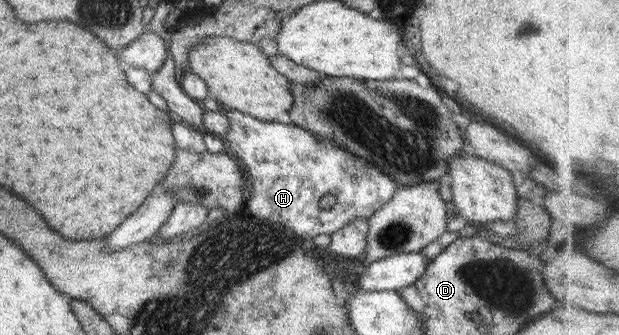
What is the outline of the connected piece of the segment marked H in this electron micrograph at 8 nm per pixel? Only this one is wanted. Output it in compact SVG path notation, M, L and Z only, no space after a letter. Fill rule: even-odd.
M221 108L221 111L229 121L227 132L220 136L226 151L247 168L246 176L249 178L249 184L246 190L246 202L249 212L257 218L281 224L293 230L297 236L315 238L319 234L332 235L358 218L368 219L381 206L391 201L399 187L392 178L373 168L371 164L365 164L365 160L347 152L334 140L328 138L321 140L312 132L293 124L259 120L257 117L233 109ZM326 194L332 194L337 199L331 208L321 210L319 200Z

